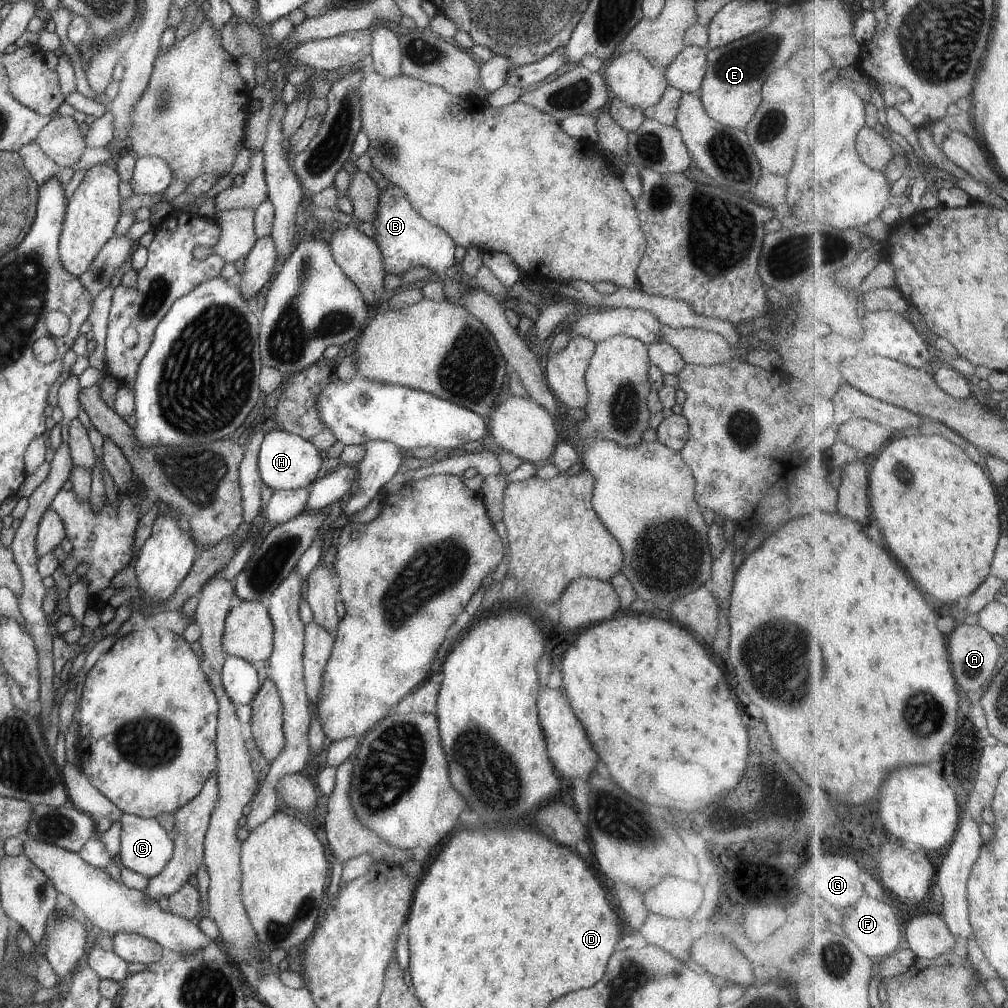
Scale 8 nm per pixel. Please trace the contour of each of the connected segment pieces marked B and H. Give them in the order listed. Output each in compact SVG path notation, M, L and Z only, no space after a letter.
M389 183L385 190L379 190L375 218L371 220L371 225L375 230L373 242L379 248L384 274L398 276L412 267L427 268L427 270L434 272L435 276L456 270L455 242L445 234L445 230L425 222L409 206L409 203L404 199L403 192L394 185Z
M272 429L264 434L258 451L258 474L262 484L273 491L296 490L311 485L316 480L317 471L321 466L319 451L311 442L278 429Z

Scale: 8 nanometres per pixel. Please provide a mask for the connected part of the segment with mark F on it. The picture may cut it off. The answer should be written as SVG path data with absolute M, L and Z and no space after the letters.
M865 895L855 906L849 906L842 912L835 914L837 919L843 921L844 935L857 944L861 951L871 959L877 961L881 958L895 954L904 945L903 932L899 926L899 920L889 906L889 902L871 898Z

